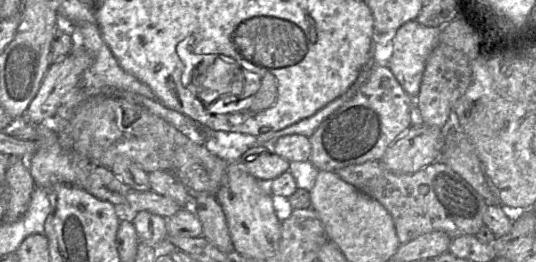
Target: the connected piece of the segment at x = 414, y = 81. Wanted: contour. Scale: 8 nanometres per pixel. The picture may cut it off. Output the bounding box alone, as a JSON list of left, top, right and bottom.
[388,20,441,97]

